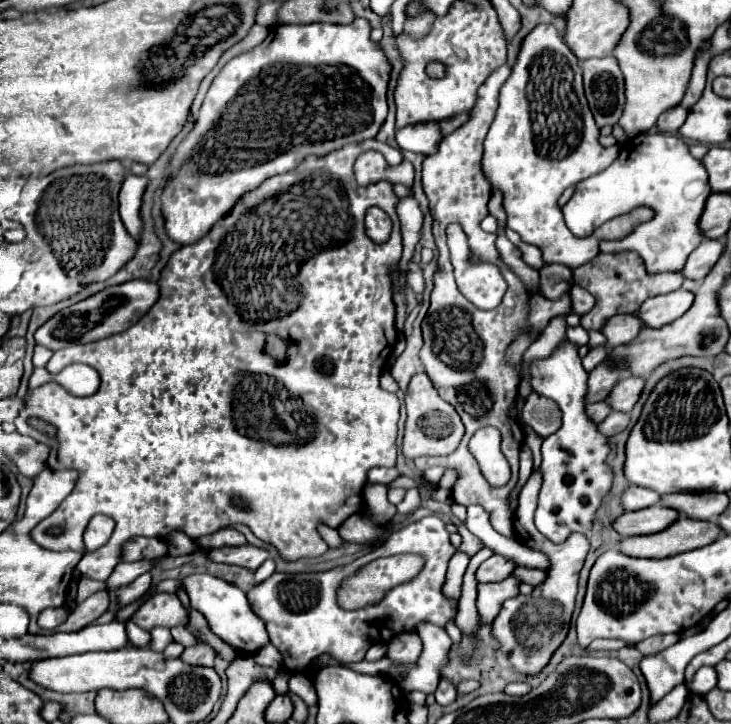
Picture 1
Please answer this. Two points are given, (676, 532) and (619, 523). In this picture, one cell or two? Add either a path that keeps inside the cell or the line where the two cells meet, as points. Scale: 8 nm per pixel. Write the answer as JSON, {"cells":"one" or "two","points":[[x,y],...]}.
{"cells":"two","points":[[622,538],[658,533],[669,527],[680,516]]}

